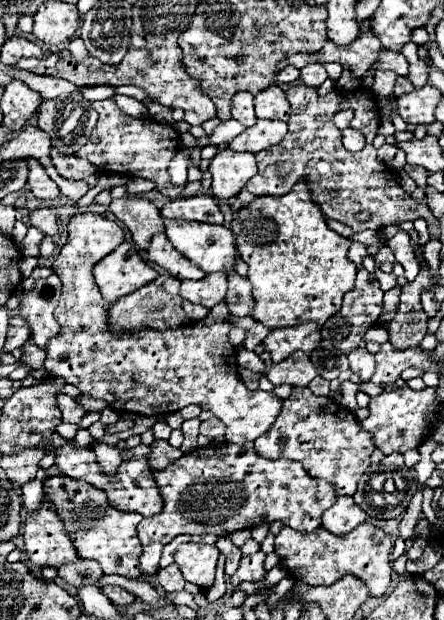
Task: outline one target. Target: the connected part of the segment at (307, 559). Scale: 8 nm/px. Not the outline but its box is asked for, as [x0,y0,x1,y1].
[275,523,393,597]

